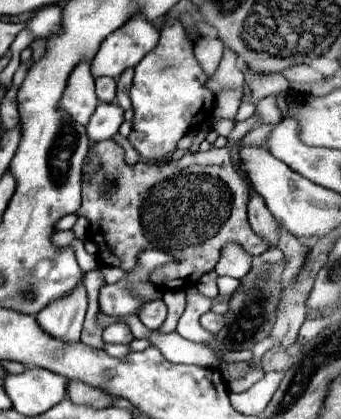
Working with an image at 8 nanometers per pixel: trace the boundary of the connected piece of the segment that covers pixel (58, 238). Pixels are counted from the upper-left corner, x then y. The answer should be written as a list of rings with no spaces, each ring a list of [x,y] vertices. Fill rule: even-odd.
[[[71,230],[56,231],[52,236],[52,243],[57,247],[69,245],[75,239],[75,235]]]

